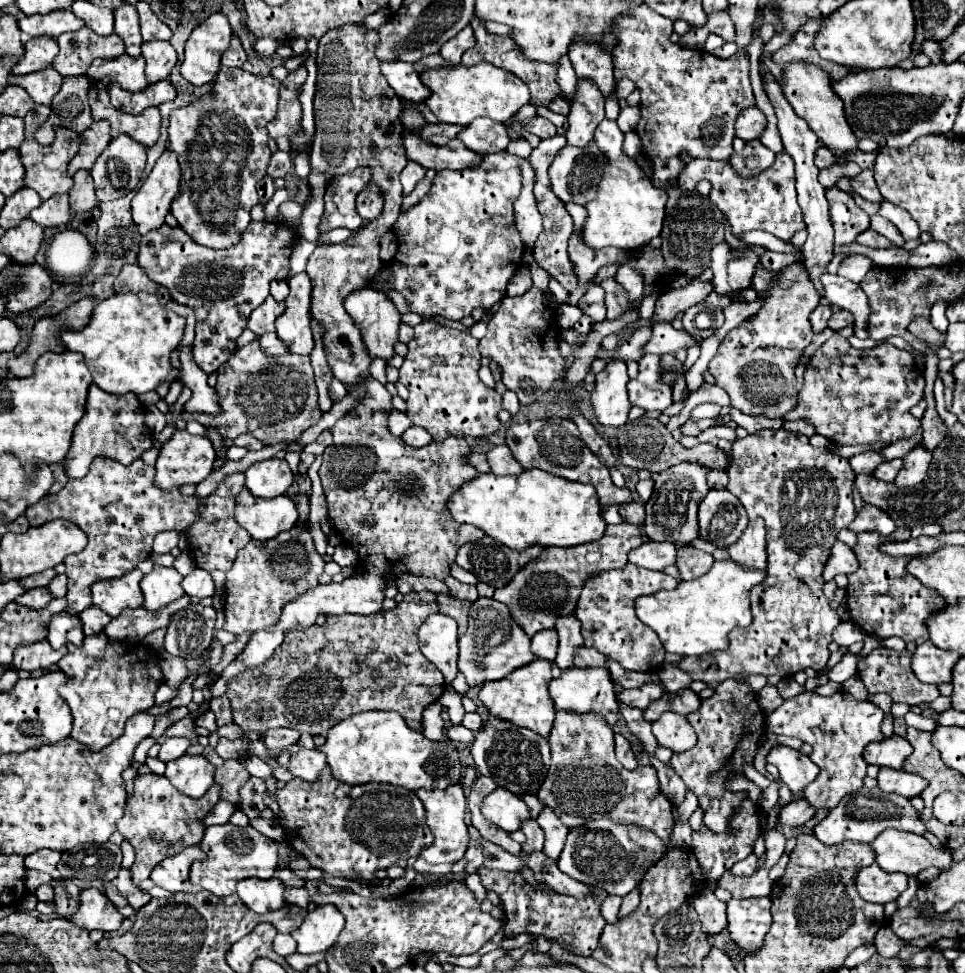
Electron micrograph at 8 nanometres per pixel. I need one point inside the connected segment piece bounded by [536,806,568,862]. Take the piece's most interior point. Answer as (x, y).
(555, 832)

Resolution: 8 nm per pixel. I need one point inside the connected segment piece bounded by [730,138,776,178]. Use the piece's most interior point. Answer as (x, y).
(756, 157)

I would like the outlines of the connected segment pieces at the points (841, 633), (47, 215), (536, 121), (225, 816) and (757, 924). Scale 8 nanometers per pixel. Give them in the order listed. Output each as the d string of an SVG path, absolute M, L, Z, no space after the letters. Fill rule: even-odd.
M840 622L840 624L834 628L834 632L832 632L834 642L840 644L840 646L850 646L850 644L854 644L854 642L858 642L858 640L864 640L864 636L866 636L866 634L864 634L854 622Z
M54 194L50 200L42 202L36 210L32 210L30 218L40 224L42 228L62 226L70 220L70 206L68 206L68 194Z
M542 116L530 118L530 120L524 124L524 130L536 134L538 138L552 138L552 136L556 134L556 126L554 126L550 120L542 118Z
M220 800L208 814L206 814L206 818L202 820L202 824L204 824L204 828L208 828L208 826L214 826L214 824L226 824L228 820L230 820L230 816L232 816L232 812L234 812L236 808L234 808L234 804L226 804L224 800Z
M744 898L728 900L728 932L730 938L746 952L762 946L766 932L770 930L770 898Z

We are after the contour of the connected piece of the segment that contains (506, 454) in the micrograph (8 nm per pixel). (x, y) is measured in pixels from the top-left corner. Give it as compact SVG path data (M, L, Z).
M504 444L488 450L486 460L488 460L490 470L494 474L520 474L520 472L524 472L524 468L514 460L512 452Z

